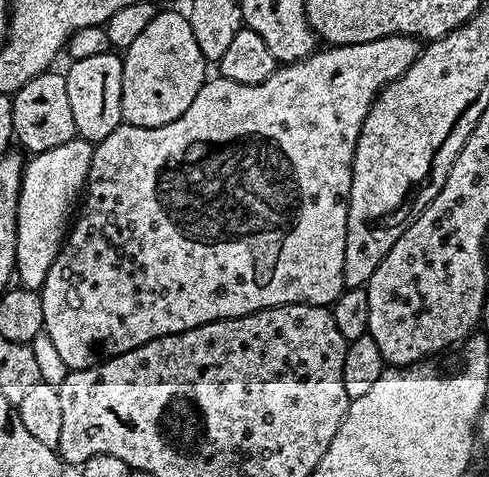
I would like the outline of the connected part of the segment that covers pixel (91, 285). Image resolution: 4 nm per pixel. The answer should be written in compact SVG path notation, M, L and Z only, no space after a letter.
M383 36L374 38L374 42L328 46L323 49L325 52L317 50L304 60L277 67L270 78L257 84L234 82L216 74L205 80L194 102L180 118L153 128L122 122L114 134L106 134L106 138L92 149L88 182L82 189L82 199L64 247L58 258L54 258L46 282L38 289L42 298L43 332L50 336L68 369L92 368L109 356L121 356L151 340L173 336L215 320L233 320L264 308L283 304L332 305L345 289L342 266L346 258L346 218L354 150L362 122L366 122L366 114L376 101L376 95L414 66L421 47L421 41L414 36Z

